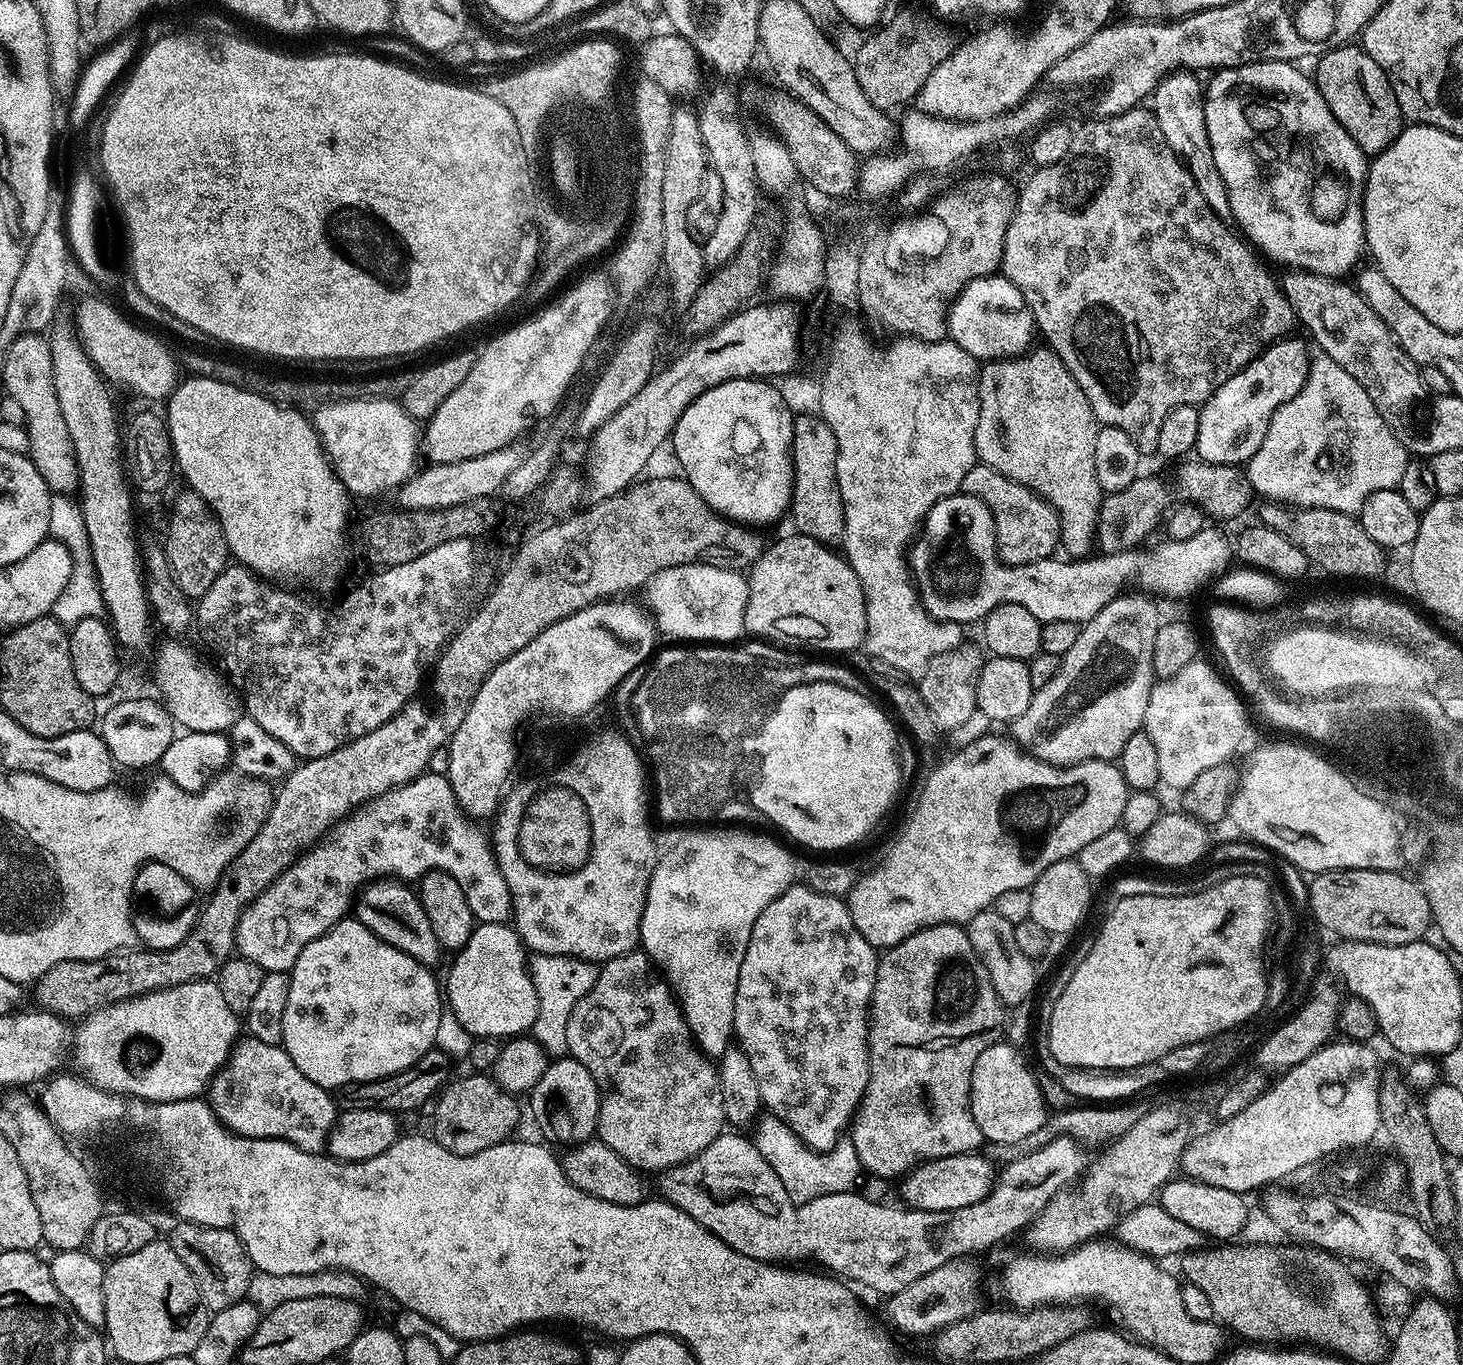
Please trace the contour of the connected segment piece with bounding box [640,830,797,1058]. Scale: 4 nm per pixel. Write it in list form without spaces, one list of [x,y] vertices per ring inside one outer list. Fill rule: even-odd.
[[[720,830],[724,832],[696,832],[693,836],[688,836],[685,840],[680,840],[676,844],[676,849],[669,854],[668,857],[661,859],[656,865],[654,874],[650,878],[650,886],[648,887],[648,893],[646,894],[646,906],[644,907],[644,913],[642,914],[642,922],[640,923],[640,944],[643,951],[647,952],[649,960],[653,965],[662,973],[665,980],[668,981],[673,993],[678,997],[678,1003],[680,1011],[684,1014],[684,1020],[688,1023],[688,1029],[692,1031],[692,1039],[696,1041],[697,1048],[709,1058],[720,1058],[725,1051],[730,1048],[730,1045],[734,1040],[734,1033],[732,1027],[734,1026],[734,994],[738,990],[738,970],[742,970],[742,958],[746,958],[746,946],[750,946],[750,930],[754,930],[754,922],[758,922],[758,914],[762,914],[762,910],[766,910],[766,906],[770,902],[774,902],[774,898],[778,898],[785,890],[793,887],[797,883],[796,880],[796,860],[779,844],[776,840],[771,840],[768,836],[755,836],[752,832],[728,832],[732,830]]]

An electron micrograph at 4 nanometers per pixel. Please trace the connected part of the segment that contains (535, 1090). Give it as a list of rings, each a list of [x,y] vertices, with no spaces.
[[[571,1058],[553,1059],[546,1074],[542,1074],[540,1081],[533,1086],[530,1099],[532,1116],[536,1119],[541,1134],[545,1136],[545,1141],[553,1140],[548,1141],[553,1145],[577,1146],[596,1136],[596,1123],[600,1113],[600,1088],[584,1064],[579,1064]]]

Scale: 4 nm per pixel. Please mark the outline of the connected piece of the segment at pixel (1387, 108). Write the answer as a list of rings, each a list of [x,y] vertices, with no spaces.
[[[1355,43],[1330,49],[1315,64],[1314,79],[1322,98],[1326,98],[1326,106],[1330,106],[1330,114],[1338,118],[1342,130],[1354,138],[1365,157],[1374,158],[1391,146],[1406,121],[1400,114],[1398,98],[1394,98],[1394,90],[1382,66],[1378,66],[1378,62]]]

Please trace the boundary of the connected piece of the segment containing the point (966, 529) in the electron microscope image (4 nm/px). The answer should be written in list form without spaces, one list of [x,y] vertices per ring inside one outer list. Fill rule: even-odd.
[[[957,494],[955,496],[942,498],[929,510],[928,517],[925,518],[923,524],[920,525],[906,557],[908,559],[912,582],[916,585],[916,595],[920,597],[920,607],[925,608],[932,619],[939,620],[942,624],[963,624],[965,626],[971,626],[975,620],[976,623],[983,621],[985,616],[989,616],[995,608],[1002,606],[1003,604],[1026,606],[1026,610],[1030,610],[1030,614],[1034,614],[1034,618],[1038,618],[1041,622],[1047,622],[1050,620],[1074,620],[1077,622],[1090,621],[1098,614],[1098,610],[1102,610],[1102,606],[1106,606],[1113,597],[1121,593],[1123,588],[1120,587],[1123,586],[1124,579],[1126,579],[1136,568],[1135,555],[1127,552],[1119,552],[1113,556],[1096,554],[1091,558],[1076,558],[1073,560],[1068,558],[1063,558],[1064,560],[1049,558],[1046,560],[1039,560],[1038,562],[1030,562],[1029,564],[1006,564],[1000,559],[1000,549],[996,543],[996,529],[994,527],[994,517],[992,512],[980,501],[979,498],[977,498],[977,496],[969,496],[967,494]]]

